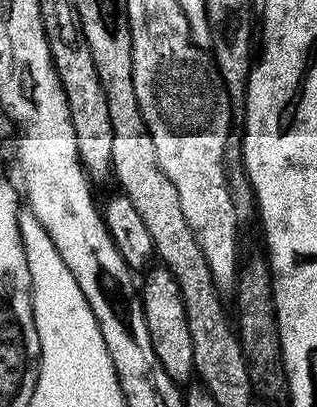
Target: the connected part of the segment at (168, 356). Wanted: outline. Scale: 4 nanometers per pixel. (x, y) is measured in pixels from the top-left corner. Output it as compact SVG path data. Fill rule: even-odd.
M164 264L156 265L148 267L150 270L145 274L145 283L139 286L143 316L147 320L147 332L151 332L155 356L159 356L159 364L163 364L163 372L167 372L173 382L185 384L194 377L195 364L195 347L191 344L191 328L187 328L185 301L175 276L171 276Z

